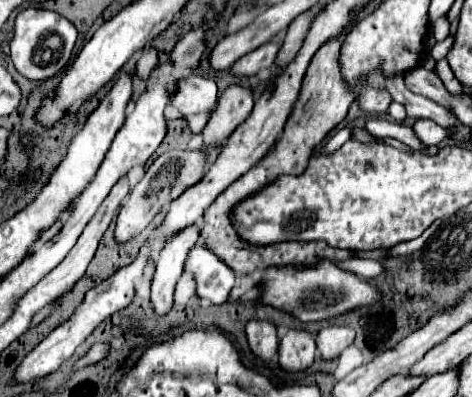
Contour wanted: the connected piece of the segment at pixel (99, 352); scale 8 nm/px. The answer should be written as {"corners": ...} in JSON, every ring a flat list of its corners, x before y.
{"corners":[[95,343,95,345,85,353,85,357,81,357,81,361,77,361,77,363,73,365,73,369,79,371,79,369,83,369,83,367,87,367,87,365,99,363,99,361,103,361,107,355,109,355,109,343]]}

